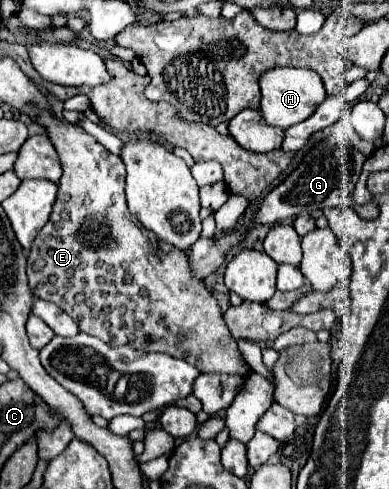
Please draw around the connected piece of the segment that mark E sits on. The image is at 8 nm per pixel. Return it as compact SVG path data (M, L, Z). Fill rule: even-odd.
M41 112L41 120L47 128L47 134L61 158L61 166L63 166L63 176L59 180L59 194L57 194L57 200L53 204L53 212L51 212L51 218L49 222L41 228L39 236L35 238L33 242L33 248L31 248L31 254L27 258L27 276L29 276L29 284L33 286L33 294L37 298L43 298L43 300L49 300L49 302L55 302L61 310L65 310L79 326L81 332L87 332L91 336L97 336L99 340L111 344L111 346L135 346L139 350L145 350L145 352L165 352L173 358L181 358L185 362L189 362L191 366L195 366L199 372L217 372L217 374L233 374L233 376L239 376L239 378L245 378L251 374L251 368L249 364L245 362L239 346L237 346L237 340L231 336L225 320L223 320L223 312L217 304L217 300L207 292L205 284L203 282L197 282L191 278L191 270L189 270L189 264L187 264L187 254L185 252L169 252L169 254L161 254L157 250L157 240L153 238L153 234L149 234L149 230L145 230L141 226L141 222L137 222L127 206L125 206L125 166L123 162L113 156L103 144L99 144L93 136L89 136L85 130L81 130L77 124L69 124L65 120L57 120L57 118L51 118L47 112Z

